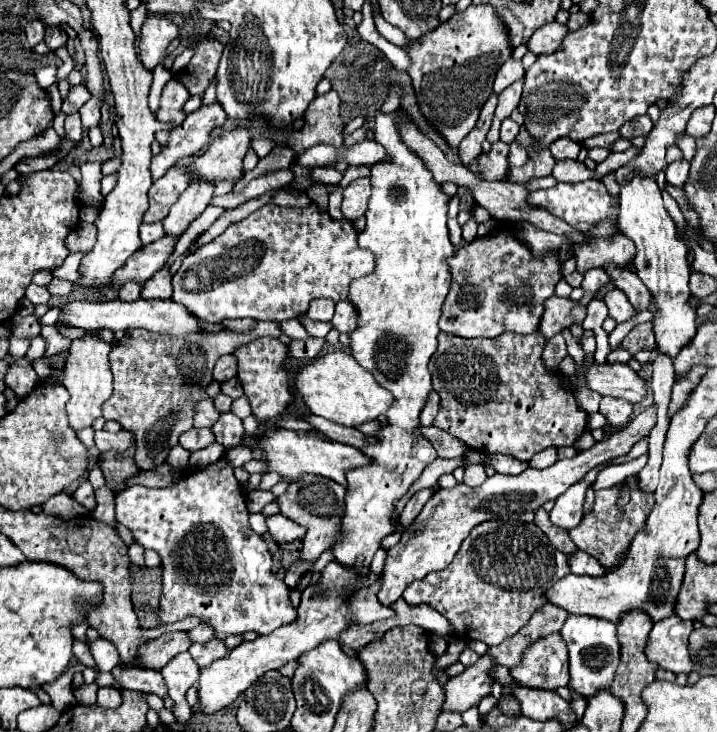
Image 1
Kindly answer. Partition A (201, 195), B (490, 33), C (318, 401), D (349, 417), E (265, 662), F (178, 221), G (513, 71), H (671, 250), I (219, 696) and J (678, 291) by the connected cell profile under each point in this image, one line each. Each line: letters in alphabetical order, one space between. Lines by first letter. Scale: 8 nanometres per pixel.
A F
B
C D
E I
G
H J

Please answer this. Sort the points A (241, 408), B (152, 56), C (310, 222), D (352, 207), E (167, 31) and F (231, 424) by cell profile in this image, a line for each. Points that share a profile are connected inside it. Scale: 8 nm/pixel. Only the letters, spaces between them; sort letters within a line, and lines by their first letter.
A
B E
C
D
F

